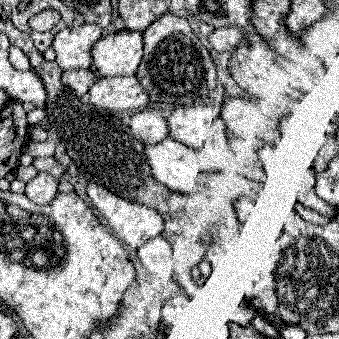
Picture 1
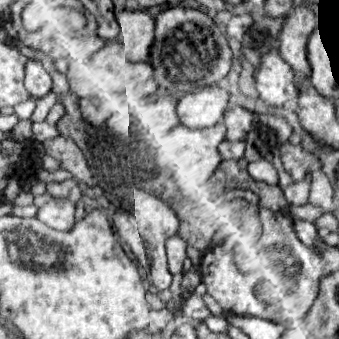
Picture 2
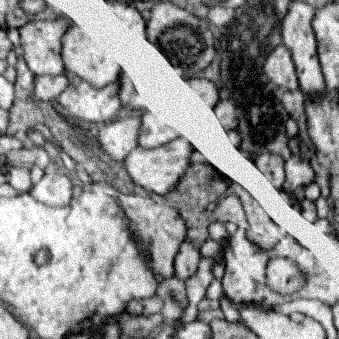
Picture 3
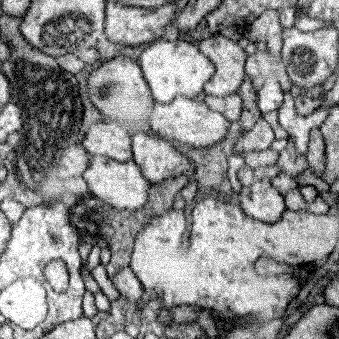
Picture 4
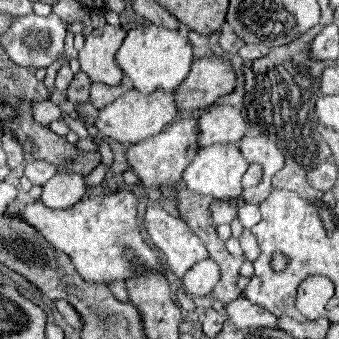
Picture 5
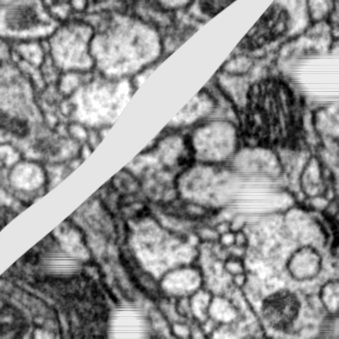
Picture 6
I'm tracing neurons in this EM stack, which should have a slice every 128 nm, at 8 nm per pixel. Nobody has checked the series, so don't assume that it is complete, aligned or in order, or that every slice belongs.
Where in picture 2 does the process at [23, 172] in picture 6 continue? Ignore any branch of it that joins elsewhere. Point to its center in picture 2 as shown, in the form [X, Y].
[59, 214]

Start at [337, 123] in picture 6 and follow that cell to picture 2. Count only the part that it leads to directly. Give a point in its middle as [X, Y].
[275, 82]

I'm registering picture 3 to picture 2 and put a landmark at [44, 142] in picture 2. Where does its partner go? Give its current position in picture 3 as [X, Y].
[13, 111]

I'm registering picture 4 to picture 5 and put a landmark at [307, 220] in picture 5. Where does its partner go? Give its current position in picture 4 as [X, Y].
[28, 235]

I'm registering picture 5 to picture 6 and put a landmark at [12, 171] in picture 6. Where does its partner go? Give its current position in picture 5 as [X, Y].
[37, 191]

